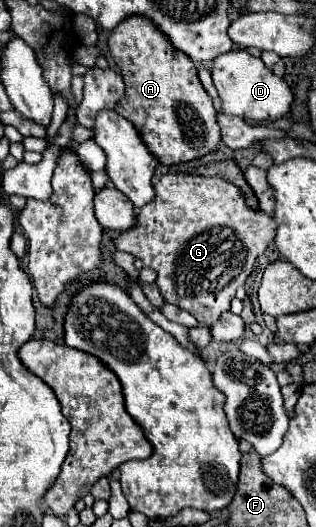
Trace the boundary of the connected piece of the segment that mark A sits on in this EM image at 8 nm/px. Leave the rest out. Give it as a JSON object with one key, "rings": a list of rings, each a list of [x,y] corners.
{"rings":[[[124,19],[110,33],[108,47],[126,83],[126,93],[116,103],[114,111],[138,129],[142,141],[158,163],[178,165],[218,149],[222,143],[220,125],[216,121],[218,111],[198,79],[196,65],[188,55],[174,51],[150,19]]]}

